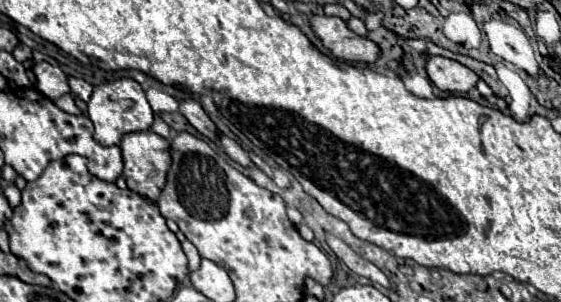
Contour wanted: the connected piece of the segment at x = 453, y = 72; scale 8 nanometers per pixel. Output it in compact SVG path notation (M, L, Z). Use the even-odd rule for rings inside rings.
M433 55L427 59L427 75L441 89L449 93L467 93L475 87L479 77L465 65L453 59L445 59L441 55Z

